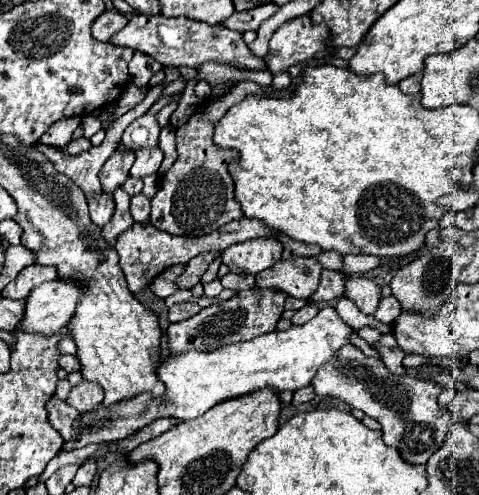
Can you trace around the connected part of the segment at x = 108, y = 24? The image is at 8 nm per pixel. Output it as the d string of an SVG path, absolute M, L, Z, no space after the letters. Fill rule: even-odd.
M104 10L92 24L92 36L100 42L108 42L120 28L124 28L124 24L128 22L128 18L116 10Z

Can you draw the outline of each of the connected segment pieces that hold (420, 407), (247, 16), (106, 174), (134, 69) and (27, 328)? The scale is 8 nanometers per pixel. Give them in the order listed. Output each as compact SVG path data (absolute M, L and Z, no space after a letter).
M352 344L342 346L336 358L318 368L312 378L312 388L318 396L336 396L352 408L362 410L366 416L378 420L382 424L382 438L386 446L396 448L408 464L426 464L444 442L448 424L456 420L452 414L444 414L444 410L440 410L436 398L442 388L438 384L390 372L382 360L366 356Z
M264 4L260 8L252 8L248 12L234 12L228 20L224 20L220 26L236 30L236 32L246 32L246 30L258 30L258 26L270 18L274 12L278 10L278 6L274 4Z
M114 152L106 160L106 164L102 166L102 170L98 174L98 178L102 182L102 188L106 192L114 192L118 186L122 186L124 180L128 178L128 174L130 174L132 164L134 164L134 152L126 152L126 154Z
M134 52L132 60L128 62L128 72L132 74L132 82L140 88L148 88L150 76L158 70L162 70L162 64L158 64L156 60L152 60L142 52Z
M44 282L36 286L26 298L24 316L16 330L54 336L70 320L76 300L80 298L80 286L76 282Z

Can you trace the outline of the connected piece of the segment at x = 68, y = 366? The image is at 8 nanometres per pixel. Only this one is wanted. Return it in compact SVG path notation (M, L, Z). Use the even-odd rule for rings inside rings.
M60 354L58 364L60 364L68 374L70 374L70 372L76 372L76 370L80 368L80 362L78 362L76 356L72 356L72 354Z

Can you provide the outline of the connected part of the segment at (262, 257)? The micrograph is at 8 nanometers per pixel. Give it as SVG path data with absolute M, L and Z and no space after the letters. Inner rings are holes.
M256 238L234 244L222 252L222 262L230 272L258 274L274 266L282 256L282 244L276 238Z

